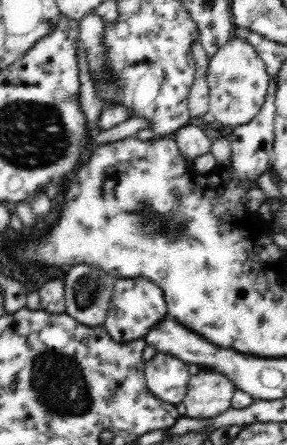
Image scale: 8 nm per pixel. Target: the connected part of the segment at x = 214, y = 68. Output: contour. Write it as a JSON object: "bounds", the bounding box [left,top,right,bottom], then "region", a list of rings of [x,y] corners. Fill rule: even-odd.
{"bounds":[205,34,271,131],"region":[[[234,34],[226,45],[222,45],[210,58],[205,75],[208,84],[209,111],[224,131],[247,124],[256,117],[264,103],[271,77],[263,59],[247,39]]]}

